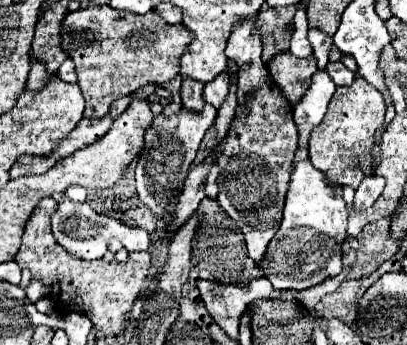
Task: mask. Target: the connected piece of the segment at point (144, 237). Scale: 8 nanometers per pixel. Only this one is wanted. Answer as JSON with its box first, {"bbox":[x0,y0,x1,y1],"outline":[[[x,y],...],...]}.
{"bbox":[52,198,152,260],"outline":[[[64,198],[58,204],[56,214],[52,214],[52,234],[56,238],[56,242],[70,254],[74,254],[76,258],[82,260],[98,260],[104,256],[104,252],[108,250],[108,244],[112,238],[122,240],[124,248],[128,252],[146,252],[152,246],[150,234],[144,228],[132,228],[128,224],[124,224],[122,220],[116,218],[108,218],[102,216],[98,212],[94,212],[86,202],[78,204],[78,202],[70,202],[68,198]]]}

